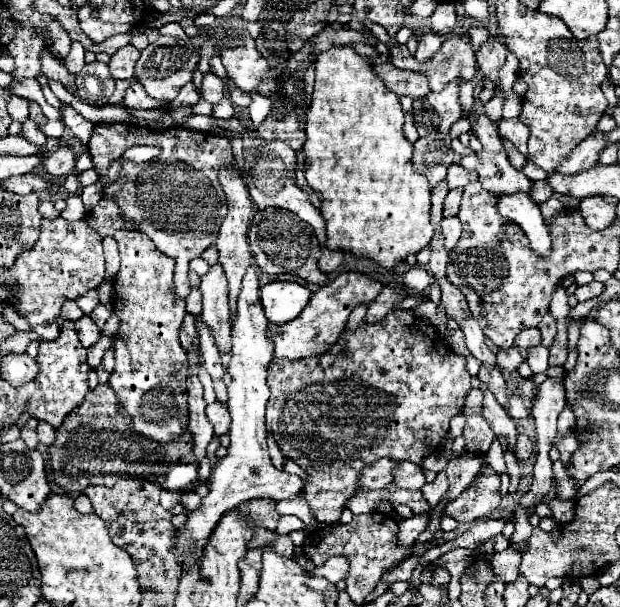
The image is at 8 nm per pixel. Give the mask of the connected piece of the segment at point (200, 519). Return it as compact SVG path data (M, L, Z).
M253 268L247 270L243 278L243 288L237 300L237 318L231 326L231 338L233 338L233 360L229 364L231 384L229 384L229 414L233 418L231 422L231 444L229 454L221 460L217 460L217 466L213 474L209 476L209 494L203 498L203 506L195 512L189 512L187 524L177 532L177 550L179 550L179 562L183 562L183 556L187 550L193 550L197 556L201 556L205 538L209 538L213 526L219 522L219 518L239 506L241 502L249 502L251 498L275 498L275 500L289 500L295 498L301 492L303 480L299 476L291 476L287 472L277 470L271 464L267 442L265 442L265 406L269 400L269 386L265 382L269 362L273 360L273 338L267 336L267 316L263 312L261 300L259 300L259 282Z

